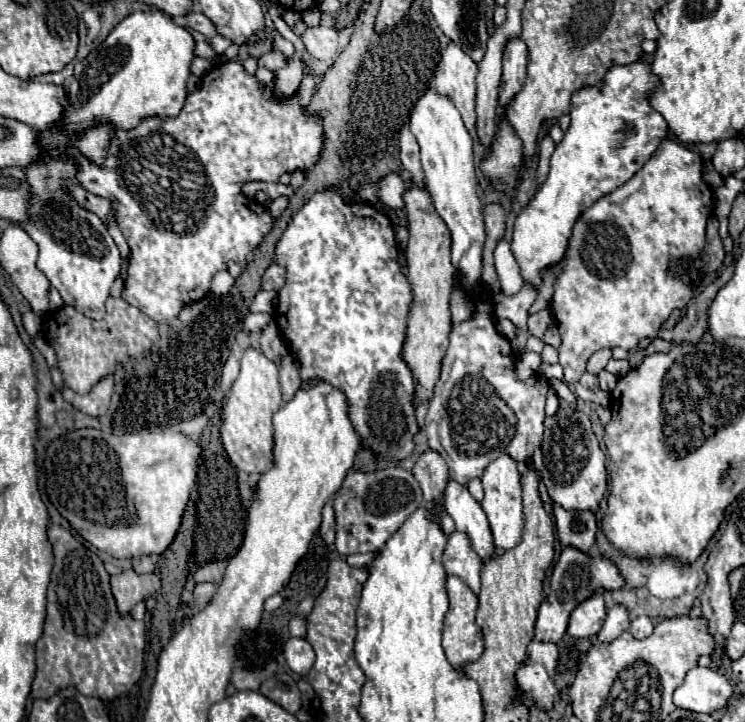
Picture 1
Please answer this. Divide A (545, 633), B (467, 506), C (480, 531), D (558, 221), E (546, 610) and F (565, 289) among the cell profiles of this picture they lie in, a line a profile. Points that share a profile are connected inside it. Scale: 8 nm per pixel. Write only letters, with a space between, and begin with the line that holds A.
A E
B C
D
F

